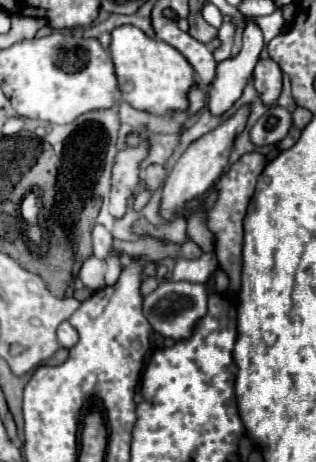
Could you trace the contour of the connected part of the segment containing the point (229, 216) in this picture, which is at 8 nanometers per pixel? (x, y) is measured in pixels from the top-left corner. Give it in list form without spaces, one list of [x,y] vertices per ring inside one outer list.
[[[251,152],[245,154],[237,164],[233,164],[229,172],[222,175],[217,182],[217,190],[219,190],[219,198],[213,206],[213,210],[209,212],[207,218],[207,226],[209,230],[215,234],[215,254],[219,260],[219,266],[229,274],[231,284],[229,288],[233,292],[239,292],[241,286],[241,244],[243,244],[243,218],[245,218],[248,205],[254,194],[257,179],[265,168],[265,158],[259,152]]]

